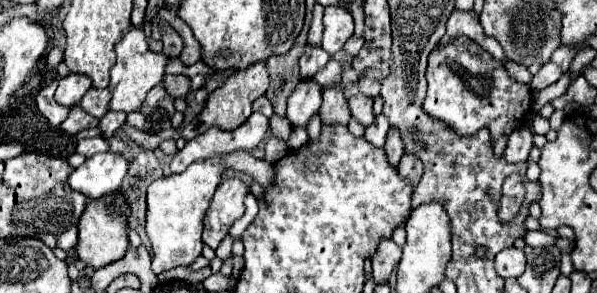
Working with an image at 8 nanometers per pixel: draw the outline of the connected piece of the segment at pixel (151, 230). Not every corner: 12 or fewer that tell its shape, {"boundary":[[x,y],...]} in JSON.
{"boundary":[[246,151],[194,161],[148,185],[152,271],[202,253],[204,215],[224,171],[262,187],[270,163]]}

